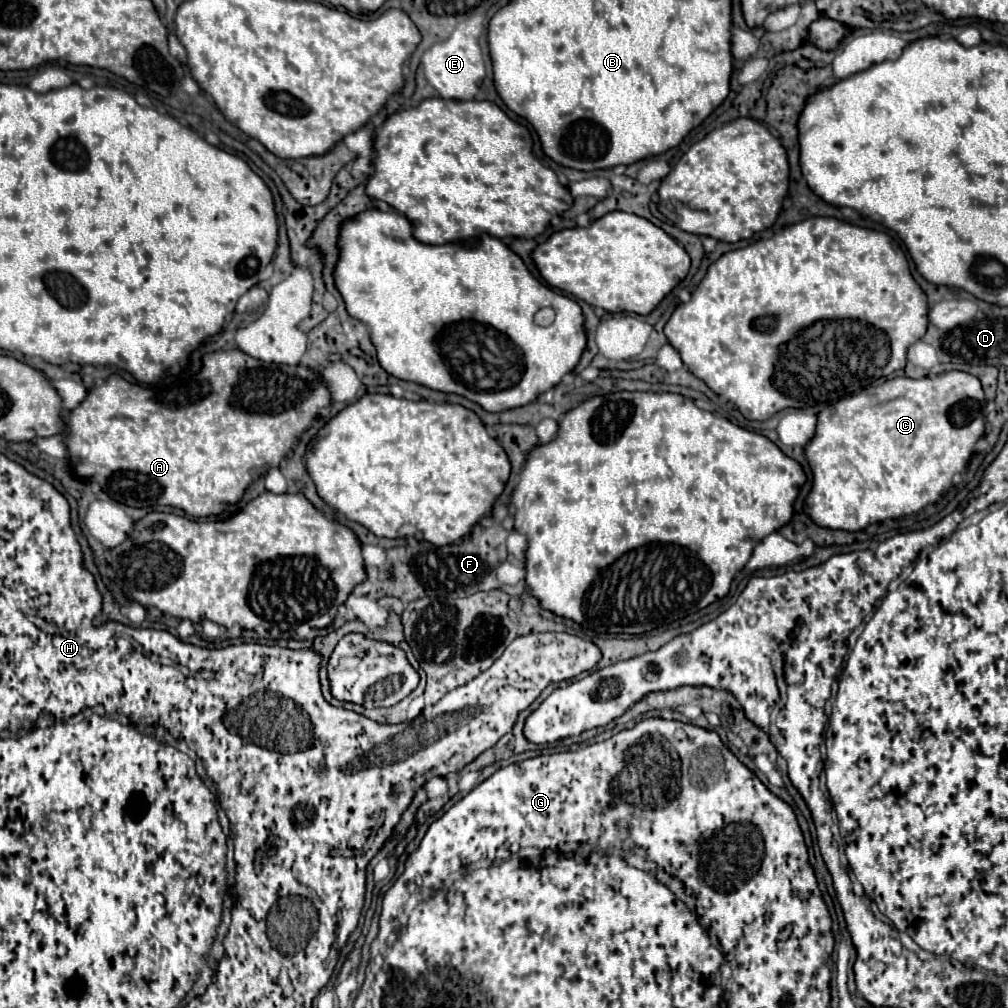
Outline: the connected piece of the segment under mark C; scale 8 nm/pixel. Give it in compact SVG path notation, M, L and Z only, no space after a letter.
M949 371L949 373L941 373L937 377L923 377L923 379L909 379L909 377L895 377L885 381L879 387L871 387L869 393L861 391L853 397L845 397L829 407L825 407L819 415L817 415L817 431L815 437L811 439L811 443L805 447L805 455L807 461L813 469L813 491L807 497L807 513L811 515L811 519L819 525L819 527L829 527L829 529L843 529L843 531L863 531L873 523L881 523L885 519L899 519L917 511L923 511L925 507L933 505L943 493L947 493L953 485L953 475L961 473L969 459L973 457L973 449L975 443L985 435L985 395L981 389L981 381L971 375L971 373L963 373L963 371Z

